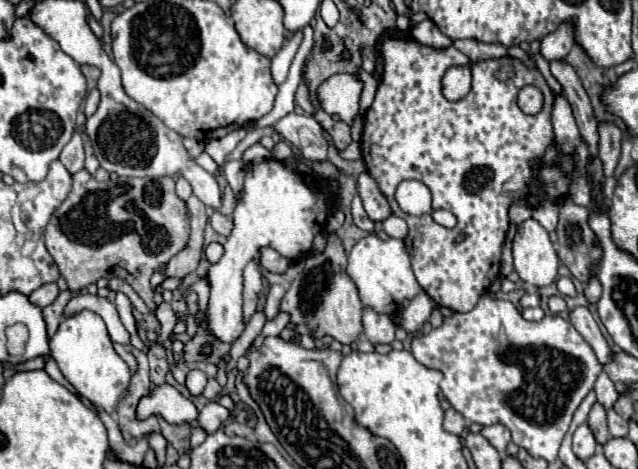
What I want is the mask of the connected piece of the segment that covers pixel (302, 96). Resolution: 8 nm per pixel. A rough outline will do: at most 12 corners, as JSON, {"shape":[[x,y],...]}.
{"shape":[[304,83],[296,91],[296,103],[306,113],[314,111]]}

